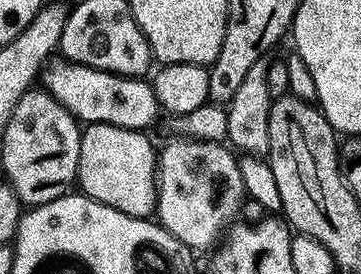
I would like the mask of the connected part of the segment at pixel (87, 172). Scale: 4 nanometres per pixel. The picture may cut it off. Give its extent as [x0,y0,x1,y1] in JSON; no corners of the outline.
[77,122,158,219]

